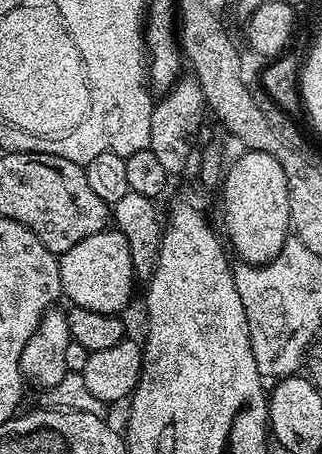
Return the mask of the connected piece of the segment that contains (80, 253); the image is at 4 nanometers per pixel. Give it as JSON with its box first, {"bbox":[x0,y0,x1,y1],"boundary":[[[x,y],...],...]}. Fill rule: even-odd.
{"bbox":[59,230,137,316],"boundary":[[[104,230],[97,234],[89,234],[85,242],[77,242],[77,246],[73,246],[68,252],[59,256],[59,273],[63,296],[71,299],[70,303],[74,307],[97,310],[101,314],[110,316],[122,313],[122,308],[131,300],[131,291],[137,287],[133,258],[129,258],[129,242],[125,242],[125,238],[118,230]]]}

